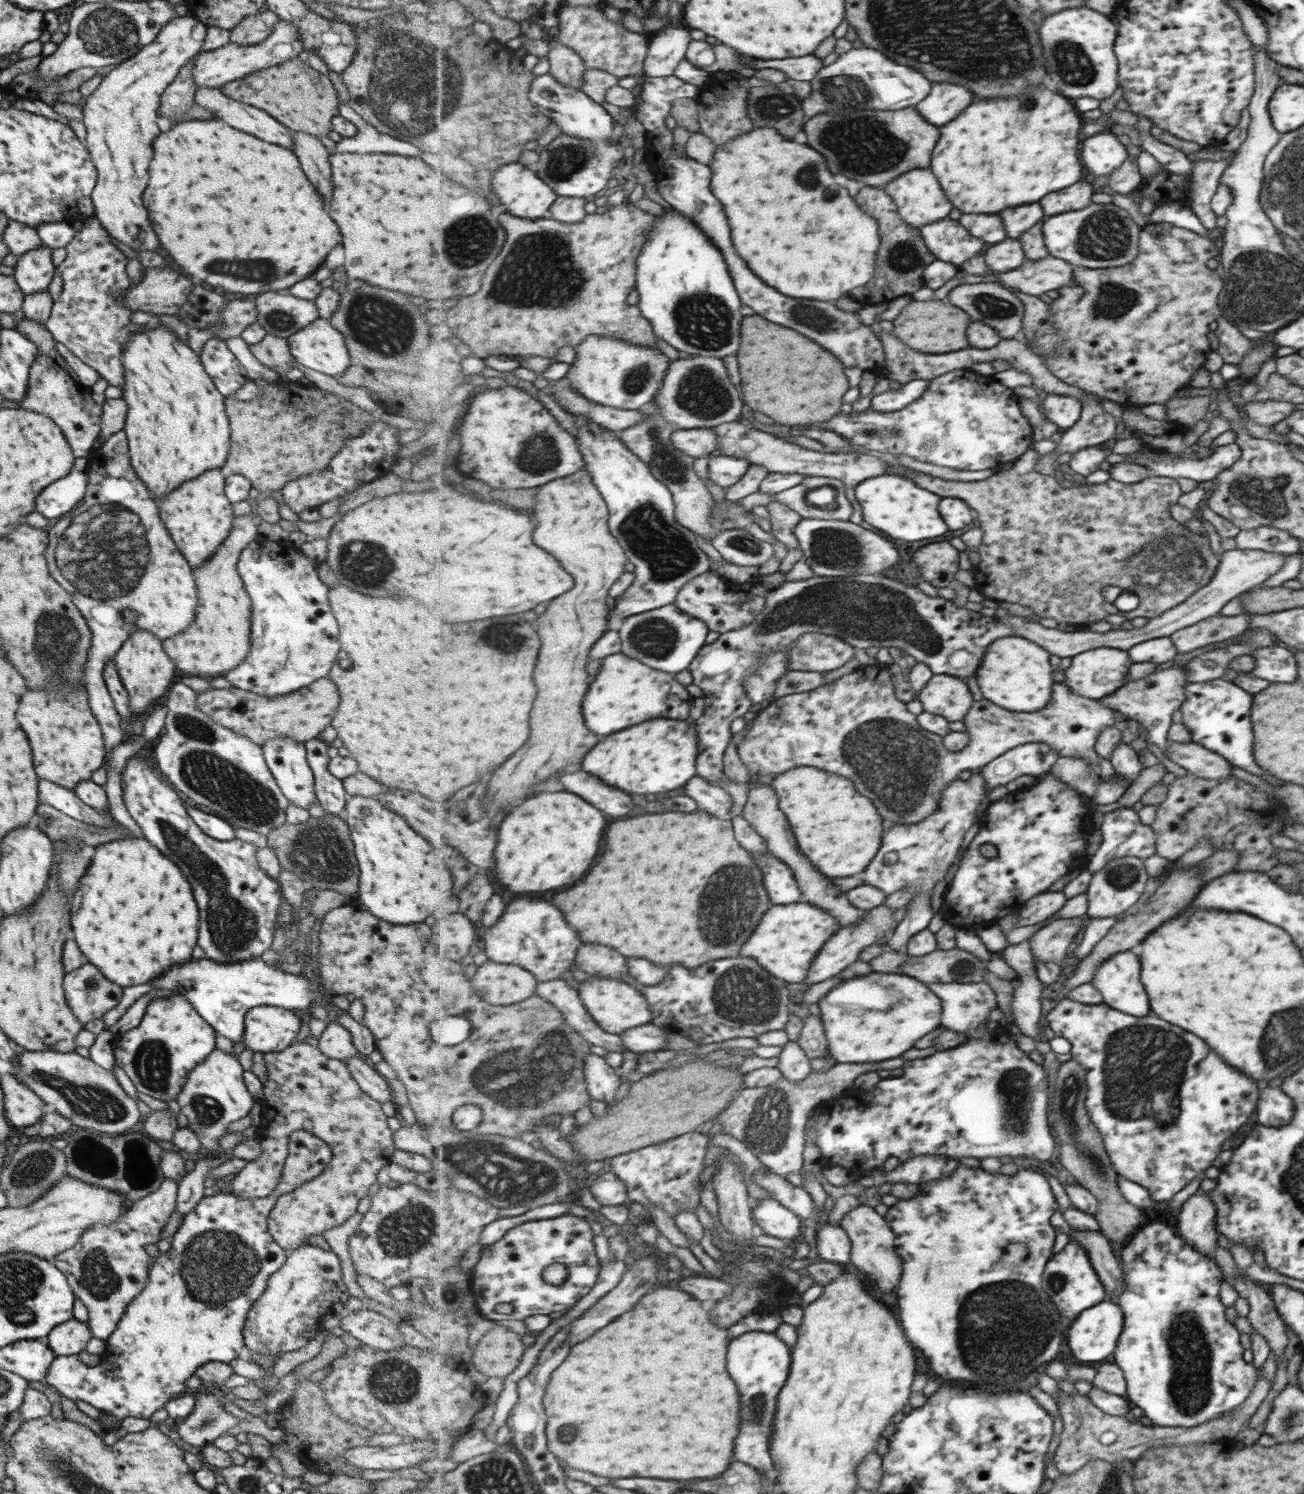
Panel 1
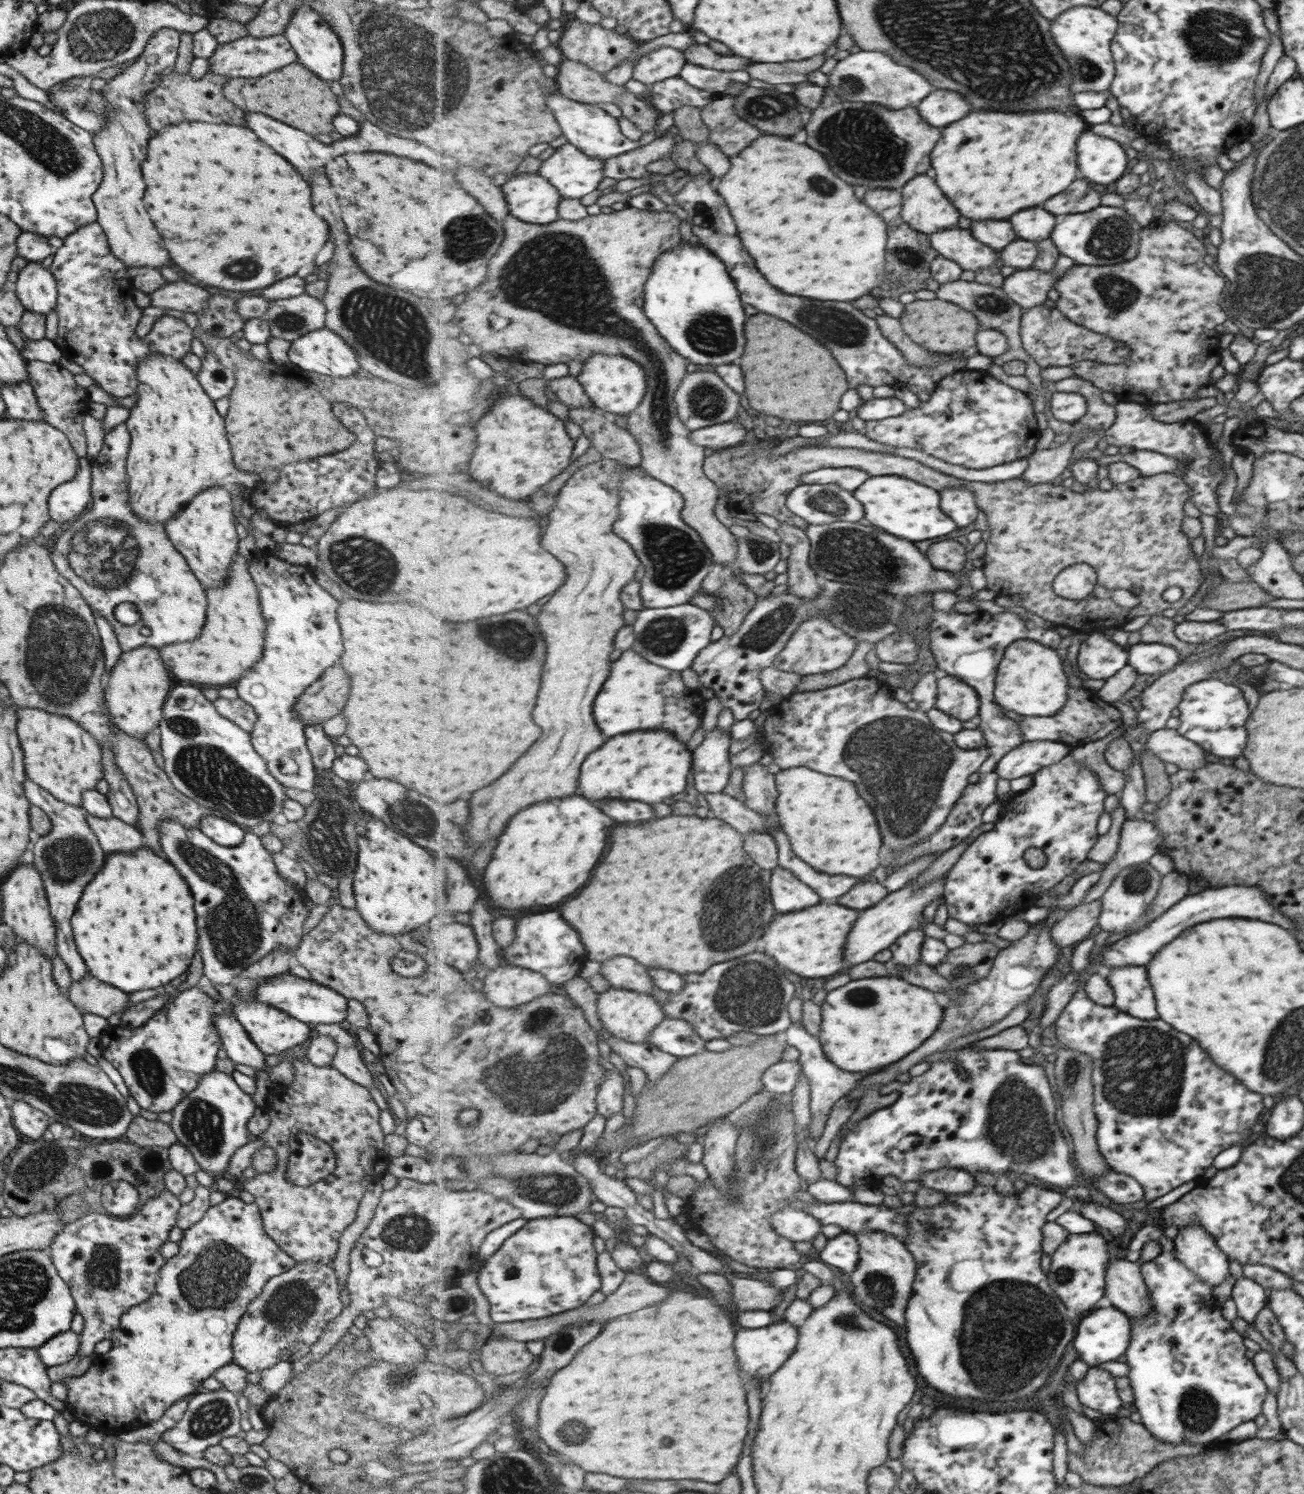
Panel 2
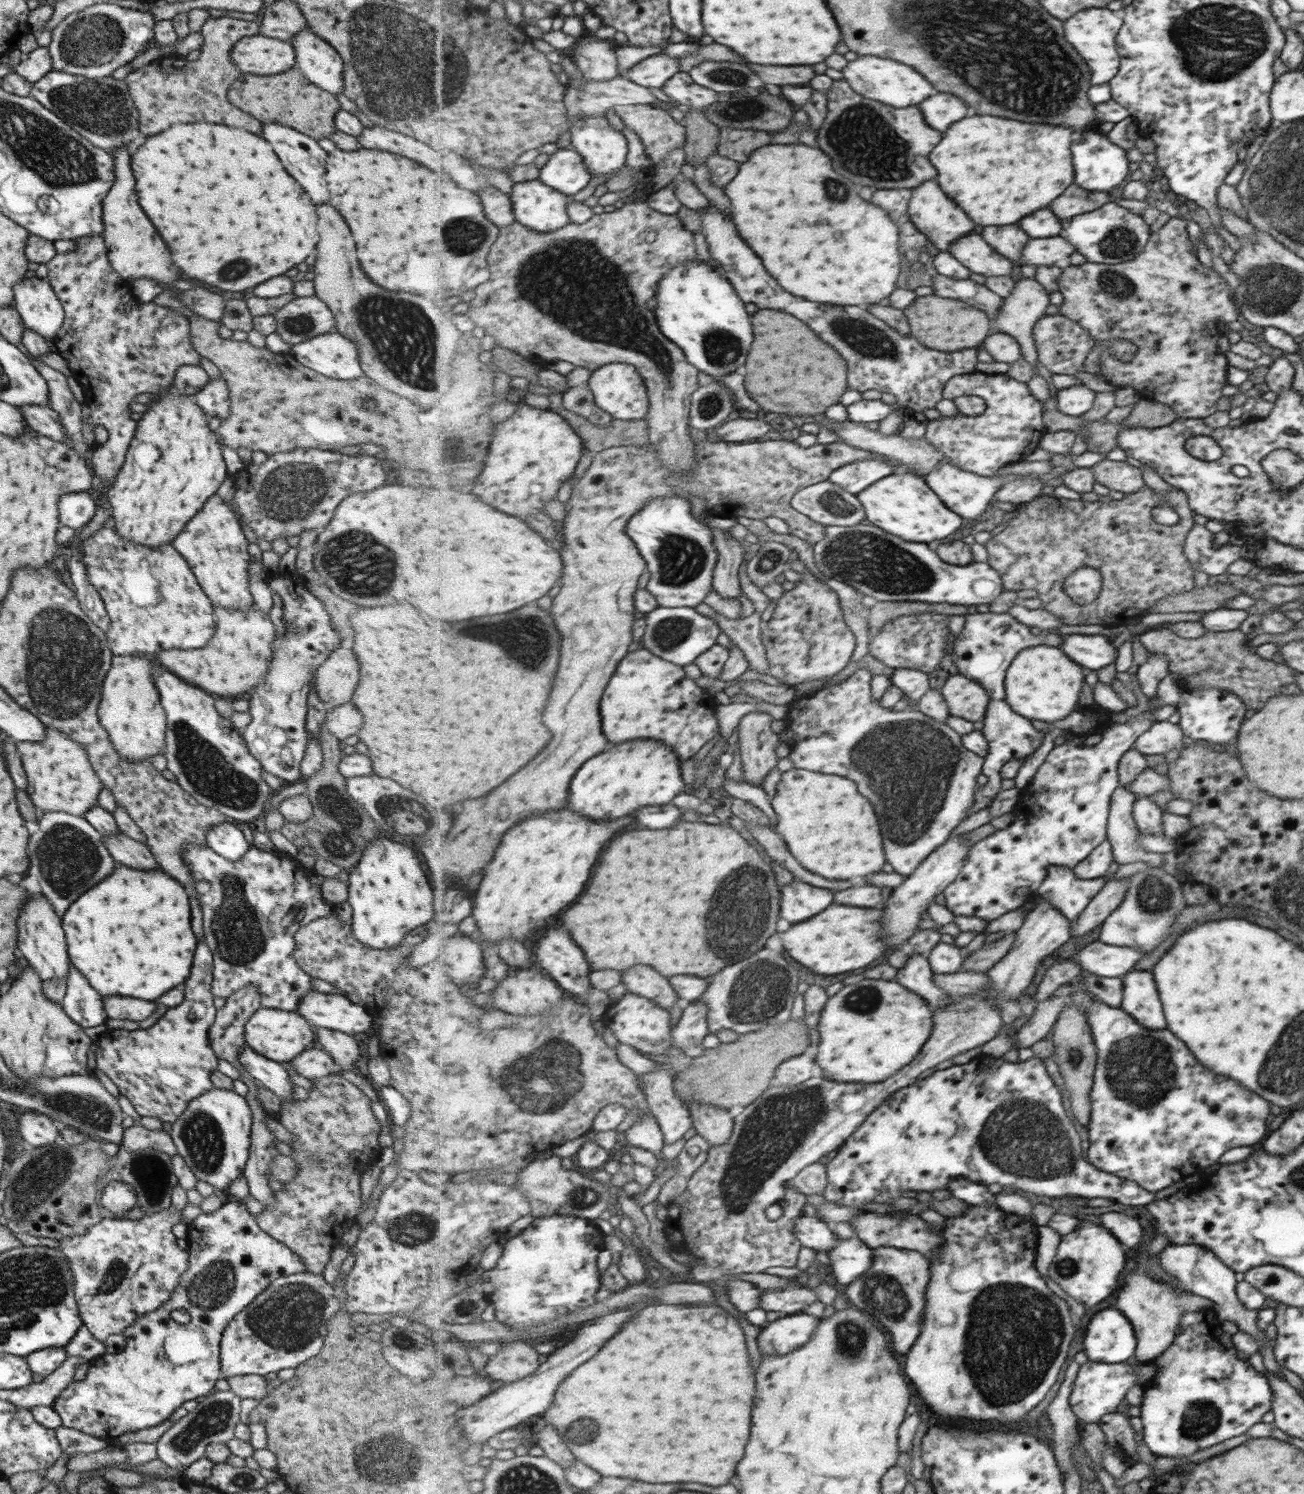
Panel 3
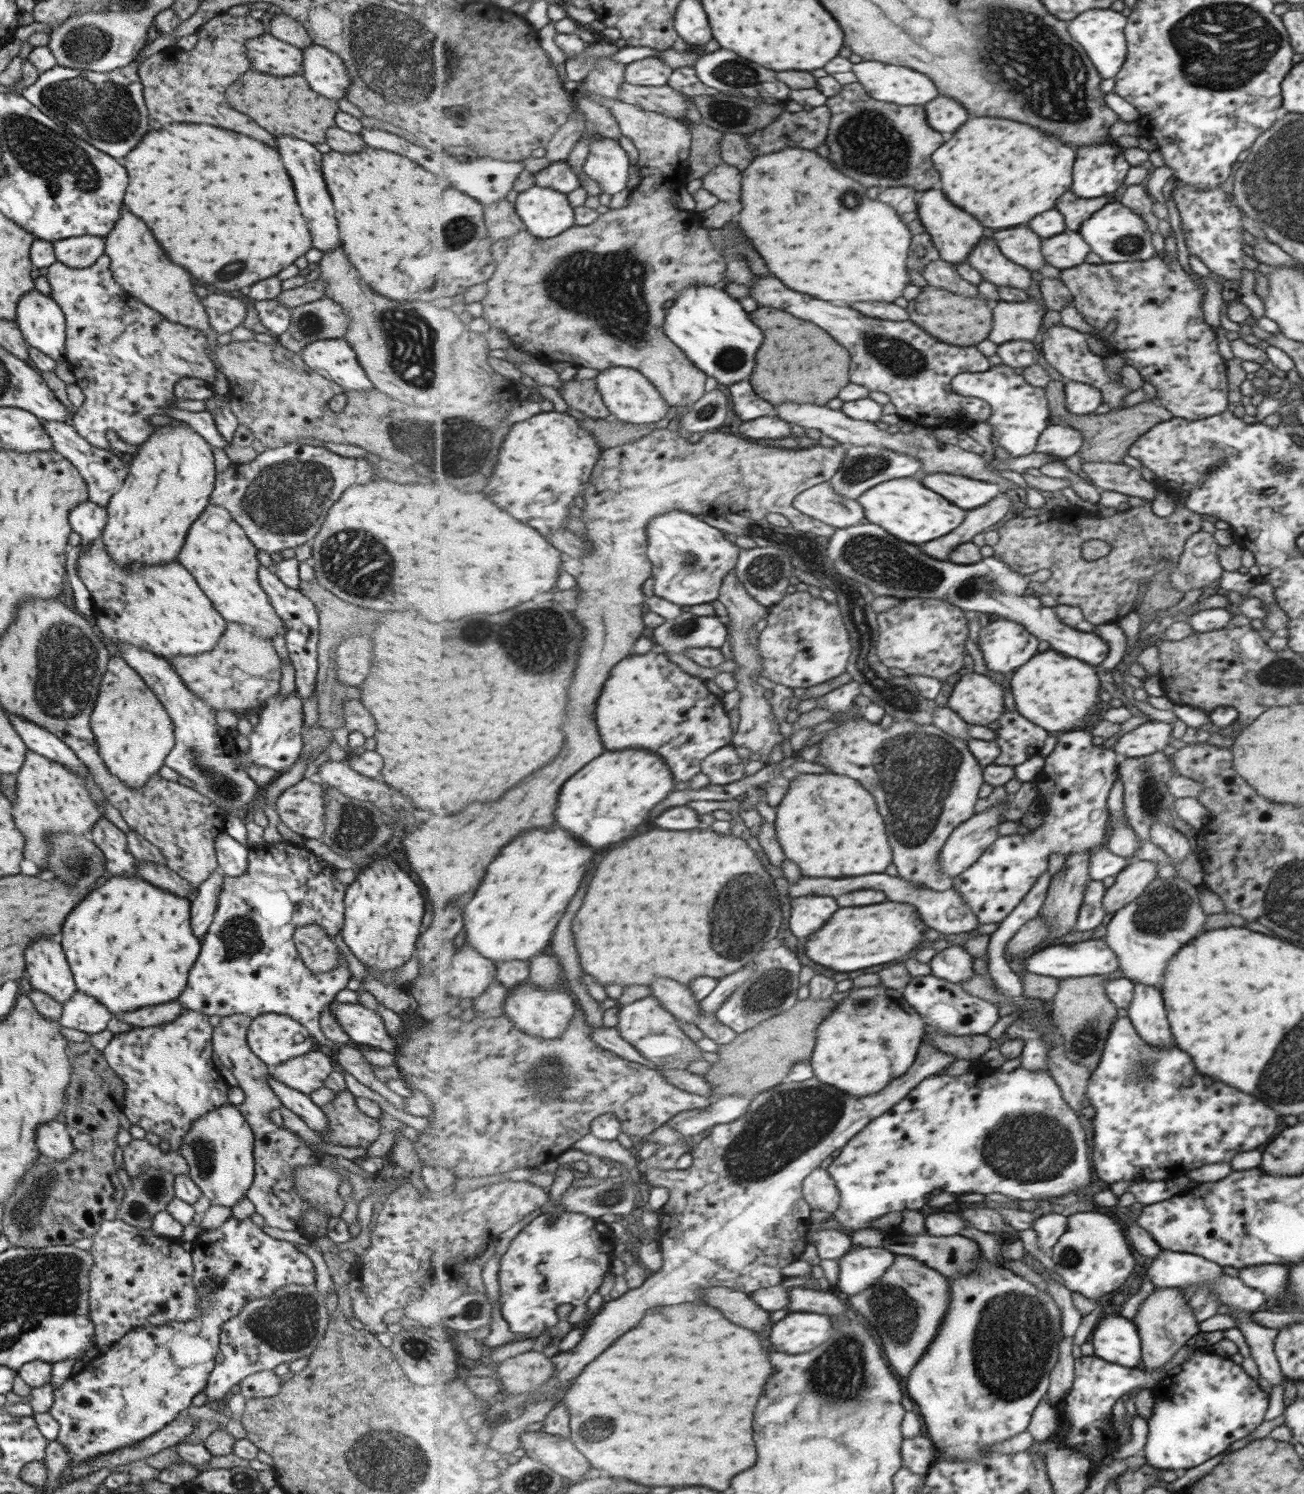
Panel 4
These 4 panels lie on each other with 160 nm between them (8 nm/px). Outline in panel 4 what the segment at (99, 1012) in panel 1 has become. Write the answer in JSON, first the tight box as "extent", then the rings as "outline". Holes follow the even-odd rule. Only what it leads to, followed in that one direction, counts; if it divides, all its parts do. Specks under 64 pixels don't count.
{"extent":[119,1000,185,1028],"outline":[[[175,1000],[162,1005],[147,1006],[147,1008],[121,1013],[119,1019],[135,1028],[154,1027],[174,1021],[183,1009],[185,1008]]]}

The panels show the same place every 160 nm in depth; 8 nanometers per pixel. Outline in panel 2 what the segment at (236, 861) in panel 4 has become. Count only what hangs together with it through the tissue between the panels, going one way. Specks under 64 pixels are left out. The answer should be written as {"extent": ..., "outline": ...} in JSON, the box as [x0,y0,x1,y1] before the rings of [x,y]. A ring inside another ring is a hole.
{"extent":[198,814,245,847],"outline":[[[216,814],[202,816],[198,822],[198,830],[219,846],[230,847],[244,838],[245,829],[243,827],[232,824]]]}

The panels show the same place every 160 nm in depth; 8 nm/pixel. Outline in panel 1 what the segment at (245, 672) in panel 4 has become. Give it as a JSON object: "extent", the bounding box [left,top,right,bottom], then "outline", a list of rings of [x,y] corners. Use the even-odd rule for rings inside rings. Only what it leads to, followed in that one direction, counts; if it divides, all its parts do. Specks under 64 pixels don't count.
{"extent":[162,511,258,678],"outline":[[[249,511],[243,516],[234,516],[228,536],[222,540],[221,546],[215,549],[211,556],[202,562],[202,565],[193,567],[192,575],[194,578],[195,588],[197,590],[197,610],[195,610],[195,618],[191,622],[191,626],[181,632],[175,638],[167,638],[162,640],[163,650],[165,654],[174,662],[178,675],[193,674],[198,677],[212,678],[223,676],[228,670],[234,669],[249,652],[249,614],[250,600],[243,588],[243,583],[236,571],[236,562],[243,547],[258,536],[256,524],[252,521],[252,516],[257,516]]]}

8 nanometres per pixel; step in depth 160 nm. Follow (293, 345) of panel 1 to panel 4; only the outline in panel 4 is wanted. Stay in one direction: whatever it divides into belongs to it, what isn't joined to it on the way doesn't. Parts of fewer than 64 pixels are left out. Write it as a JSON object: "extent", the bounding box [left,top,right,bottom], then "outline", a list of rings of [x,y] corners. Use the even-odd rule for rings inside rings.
{"extent":[299,338,372,391],"outline":[[[343,338],[311,342],[300,350],[299,355],[314,373],[347,391],[372,388],[355,353]]]}

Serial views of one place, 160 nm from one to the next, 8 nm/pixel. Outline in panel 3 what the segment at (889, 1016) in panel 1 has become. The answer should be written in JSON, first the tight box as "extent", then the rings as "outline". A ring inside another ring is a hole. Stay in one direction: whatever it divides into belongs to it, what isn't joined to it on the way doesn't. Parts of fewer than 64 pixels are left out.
{"extent":[816,980,934,1082],"outline":[[[861,980],[857,984],[845,986],[839,994],[829,998],[819,1018],[817,1030],[820,1035],[817,1047],[816,1062],[821,1075],[839,1082],[883,1082],[899,1068],[913,1062],[923,1048],[923,1044],[931,1038],[934,1029],[934,1011],[920,994],[911,992],[901,986],[900,982],[887,980]]]}

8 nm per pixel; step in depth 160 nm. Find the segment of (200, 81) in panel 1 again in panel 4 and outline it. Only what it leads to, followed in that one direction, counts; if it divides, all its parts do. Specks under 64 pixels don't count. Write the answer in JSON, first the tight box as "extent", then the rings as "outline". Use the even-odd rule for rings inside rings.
{"extent":[244,33,302,76],"outline":[[[269,33],[246,40],[244,47],[251,71],[291,76],[301,70],[302,49],[273,38]]]}

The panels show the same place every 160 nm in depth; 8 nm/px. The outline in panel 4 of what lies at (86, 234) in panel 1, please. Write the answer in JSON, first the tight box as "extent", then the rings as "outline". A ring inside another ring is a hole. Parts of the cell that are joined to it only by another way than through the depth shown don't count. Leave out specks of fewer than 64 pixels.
{"extent":[45,253,225,658],"outline":[[[105,253],[98,256],[97,260],[95,260],[91,266],[86,266],[85,268],[69,268],[55,261],[47,267],[47,275],[45,277],[50,287],[50,293],[48,295],[59,305],[59,308],[64,314],[66,362],[71,372],[73,372],[75,378],[74,383],[84,394],[83,402],[81,406],[76,408],[75,414],[72,416],[69,424],[83,440],[86,440],[91,446],[101,449],[109,449],[107,439],[105,439],[104,435],[106,430],[113,430],[113,432],[117,434],[117,438],[125,442],[125,444],[140,445],[147,437],[150,437],[150,434],[158,427],[149,423],[148,416],[152,414],[163,415],[163,408],[174,407],[171,403],[171,399],[174,397],[173,387],[180,378],[195,377],[199,378],[200,381],[212,384],[215,380],[216,372],[214,364],[211,363],[207,356],[207,340],[202,331],[168,321],[166,318],[163,318],[161,314],[156,313],[147,305],[137,301],[135,297],[127,294],[119,284],[114,282],[111,272],[109,271],[109,263],[109,257]],[[100,538],[93,539],[89,549],[83,549],[76,560],[76,574],[85,588],[90,592],[90,600],[95,612],[92,620],[96,629],[105,638],[114,638],[125,644],[130,644],[147,650],[155,656],[168,658],[177,654],[201,654],[215,646],[217,638],[225,628],[225,620],[219,618],[216,610],[209,604],[205,594],[197,588],[195,579],[191,578],[188,570],[177,561],[163,563],[162,565],[145,565],[141,568],[123,568],[103,548]]]}

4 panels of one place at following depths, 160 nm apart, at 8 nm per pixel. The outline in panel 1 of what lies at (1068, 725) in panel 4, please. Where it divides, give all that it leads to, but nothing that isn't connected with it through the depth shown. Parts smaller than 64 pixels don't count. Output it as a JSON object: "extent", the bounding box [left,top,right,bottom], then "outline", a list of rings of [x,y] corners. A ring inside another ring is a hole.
{"extent":[976,635,1054,712],"outline":[[[1017,635],[991,643],[978,668],[976,682],[986,700],[1012,712],[1039,712],[1054,701],[1051,653],[1036,642]]]}

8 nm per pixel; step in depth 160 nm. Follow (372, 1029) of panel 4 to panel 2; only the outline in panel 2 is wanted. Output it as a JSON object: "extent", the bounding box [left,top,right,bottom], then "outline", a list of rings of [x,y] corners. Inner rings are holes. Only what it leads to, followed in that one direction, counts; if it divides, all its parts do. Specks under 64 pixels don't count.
{"extent":[252,973,346,1024],"outline":[[[290,973],[260,980],[252,990],[252,998],[282,1010],[305,1024],[340,1024],[346,1018],[346,998],[311,979],[295,978]]]}

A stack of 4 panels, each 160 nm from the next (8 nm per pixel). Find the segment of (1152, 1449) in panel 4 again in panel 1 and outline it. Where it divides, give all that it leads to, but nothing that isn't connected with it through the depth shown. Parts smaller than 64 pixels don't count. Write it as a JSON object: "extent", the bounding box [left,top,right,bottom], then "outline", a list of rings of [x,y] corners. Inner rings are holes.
{"extent":[1110,1221,1255,1427],"outline":[[[1146,1221],[1143,1223],[1124,1243],[1119,1254],[1121,1258],[1122,1270],[1125,1271],[1125,1290],[1123,1294],[1119,1294],[1116,1302],[1123,1314],[1123,1326],[1119,1333],[1114,1353],[1110,1361],[1117,1365],[1121,1370],[1126,1382],[1125,1398],[1129,1400],[1132,1406],[1137,1406],[1143,1411],[1143,1416],[1148,1418],[1153,1425],[1162,1427],[1192,1427],[1205,1424],[1207,1421],[1217,1420],[1227,1413],[1233,1412],[1237,1406],[1249,1397],[1253,1386],[1255,1386],[1255,1367],[1252,1364],[1245,1364],[1241,1360],[1243,1348],[1239,1346],[1239,1334],[1233,1328],[1233,1324],[1229,1324],[1223,1318],[1223,1304],[1217,1298],[1217,1288],[1221,1282],[1221,1272],[1219,1268],[1215,1270],[1215,1262],[1207,1260],[1206,1256],[1200,1255],[1193,1247],[1187,1246],[1181,1238],[1178,1237],[1174,1228],[1167,1227],[1160,1221]]]}

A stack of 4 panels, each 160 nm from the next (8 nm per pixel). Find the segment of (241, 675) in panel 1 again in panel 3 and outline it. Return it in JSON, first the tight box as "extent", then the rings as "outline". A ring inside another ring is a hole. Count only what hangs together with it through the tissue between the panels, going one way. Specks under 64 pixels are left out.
{"extent":[241,572,342,784],"outline":[[[273,572],[267,584],[272,587],[271,592],[277,594],[281,600],[284,632],[273,640],[272,657],[267,672],[254,686],[255,690],[251,695],[245,696],[249,702],[251,721],[241,730],[241,734],[249,754],[259,762],[262,771],[291,784],[304,779],[299,772],[299,763],[306,749],[306,701],[314,670],[342,642],[323,602],[305,588],[303,576],[295,572],[282,577]]]}

